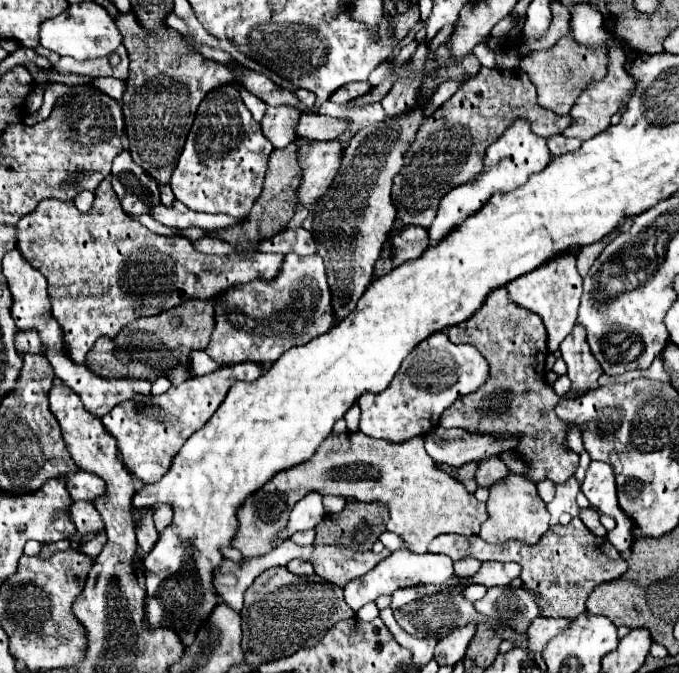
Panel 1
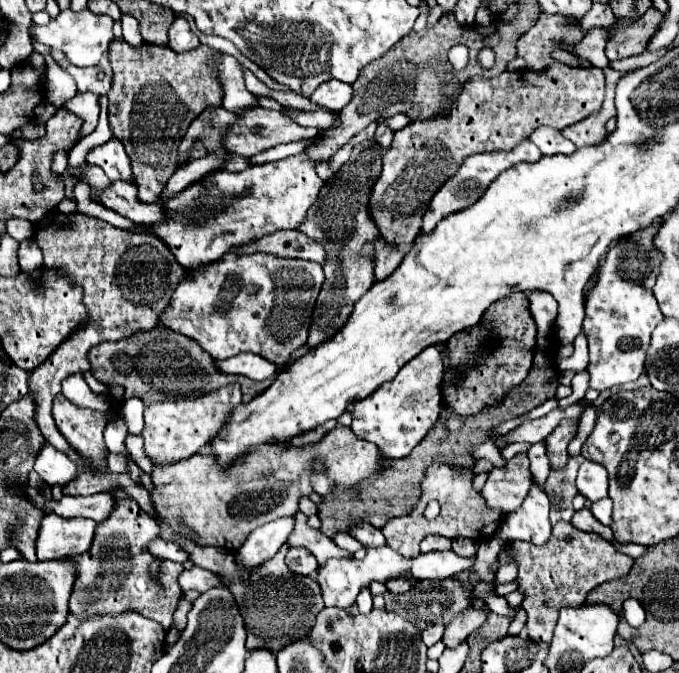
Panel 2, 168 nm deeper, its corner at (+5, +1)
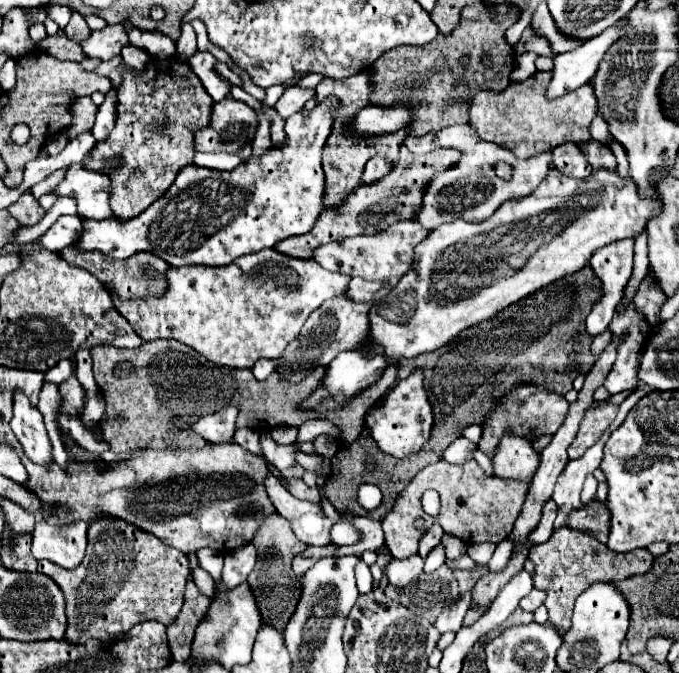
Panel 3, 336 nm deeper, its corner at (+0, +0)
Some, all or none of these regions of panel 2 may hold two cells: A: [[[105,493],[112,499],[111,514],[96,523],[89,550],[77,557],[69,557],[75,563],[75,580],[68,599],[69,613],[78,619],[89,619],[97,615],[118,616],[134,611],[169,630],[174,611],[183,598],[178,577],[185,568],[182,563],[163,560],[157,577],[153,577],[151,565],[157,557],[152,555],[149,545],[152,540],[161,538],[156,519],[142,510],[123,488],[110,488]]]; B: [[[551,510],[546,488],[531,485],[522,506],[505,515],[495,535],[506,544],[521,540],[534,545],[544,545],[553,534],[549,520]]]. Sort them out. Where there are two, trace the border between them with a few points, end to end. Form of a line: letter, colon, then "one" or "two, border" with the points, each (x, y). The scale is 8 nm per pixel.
A: one
B: one

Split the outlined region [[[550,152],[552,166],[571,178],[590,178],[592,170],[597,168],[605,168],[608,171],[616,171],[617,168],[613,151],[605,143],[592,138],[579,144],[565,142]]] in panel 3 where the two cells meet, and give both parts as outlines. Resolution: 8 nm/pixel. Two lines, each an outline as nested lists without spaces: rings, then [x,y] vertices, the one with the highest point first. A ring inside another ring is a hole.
[[[591,138],[587,142],[580,142],[578,147],[592,169],[605,168],[608,171],[616,171],[616,157],[613,156],[613,151],[605,143]]]
[[[565,142],[550,150],[550,152],[552,153],[552,166],[555,166],[565,175],[576,179],[591,177],[593,169],[589,162],[585,160],[578,144]]]

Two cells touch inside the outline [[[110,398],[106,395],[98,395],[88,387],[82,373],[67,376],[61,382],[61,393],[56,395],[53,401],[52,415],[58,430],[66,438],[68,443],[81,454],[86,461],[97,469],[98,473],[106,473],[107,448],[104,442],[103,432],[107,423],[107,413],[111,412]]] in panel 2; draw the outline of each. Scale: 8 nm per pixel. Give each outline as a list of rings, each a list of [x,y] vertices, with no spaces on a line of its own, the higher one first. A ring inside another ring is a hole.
[[[82,373],[67,376],[61,382],[61,394],[64,394],[70,402],[81,408],[94,409],[104,414],[112,410],[110,409],[110,402],[113,404],[112,400],[106,395],[98,395],[92,392]]]
[[[61,393],[56,395],[53,404],[52,415],[63,438],[66,438],[74,450],[89,461],[98,473],[106,473],[108,451],[103,432],[107,414],[74,405]]]

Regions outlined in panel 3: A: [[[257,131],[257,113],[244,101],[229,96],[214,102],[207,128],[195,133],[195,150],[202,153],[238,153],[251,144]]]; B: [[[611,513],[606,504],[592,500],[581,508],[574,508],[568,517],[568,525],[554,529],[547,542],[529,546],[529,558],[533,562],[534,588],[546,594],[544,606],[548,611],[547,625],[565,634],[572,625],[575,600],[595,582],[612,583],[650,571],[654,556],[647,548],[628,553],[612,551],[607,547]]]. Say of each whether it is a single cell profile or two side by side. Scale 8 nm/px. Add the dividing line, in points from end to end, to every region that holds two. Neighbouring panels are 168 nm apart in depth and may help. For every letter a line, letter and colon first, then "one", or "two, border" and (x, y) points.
A: one
B: two, border (567, 526), (582, 530), (606, 544)

